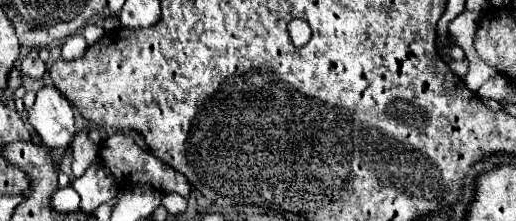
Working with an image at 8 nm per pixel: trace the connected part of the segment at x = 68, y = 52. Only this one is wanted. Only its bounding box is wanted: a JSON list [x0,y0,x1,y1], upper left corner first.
[63,33,87,59]

